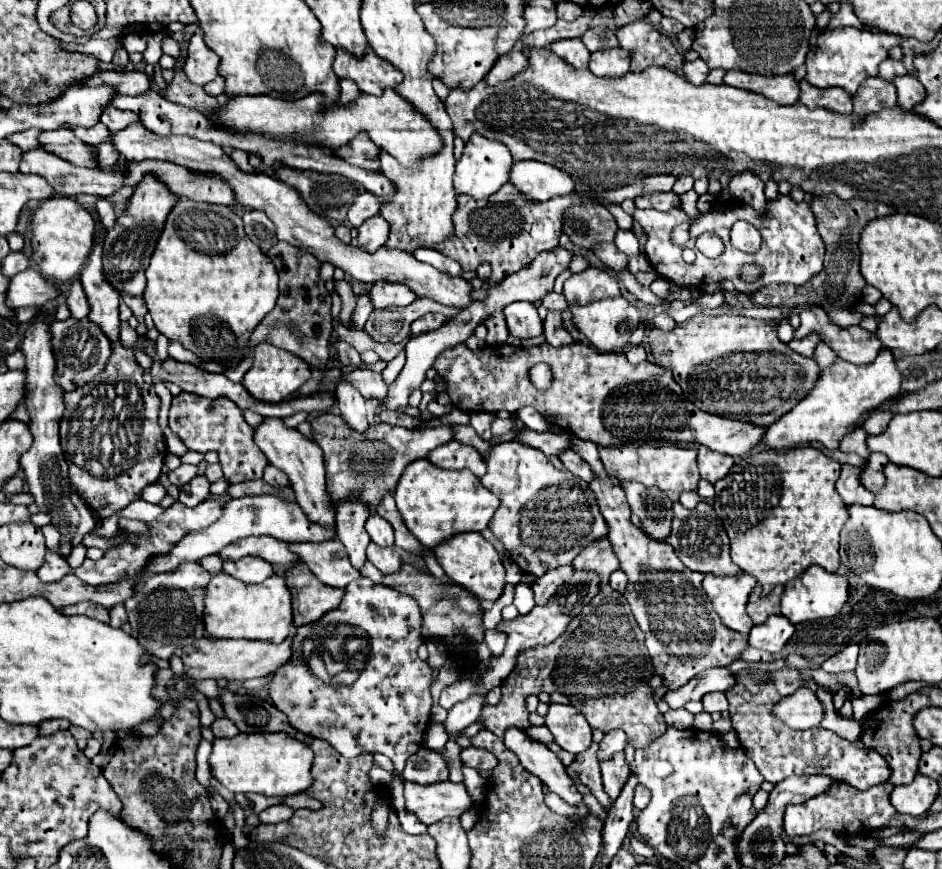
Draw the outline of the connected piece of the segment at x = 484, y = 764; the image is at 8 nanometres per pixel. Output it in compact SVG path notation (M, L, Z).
M479 747L463 749L461 761L473 769L485 769L485 771L491 771L497 767L497 757L493 753L489 753L487 749L479 749Z

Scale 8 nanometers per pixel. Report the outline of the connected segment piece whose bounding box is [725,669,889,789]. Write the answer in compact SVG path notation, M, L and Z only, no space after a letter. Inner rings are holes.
M779 669L775 673L745 673L745 677L737 675L737 683L725 693L729 701L729 715L733 729L737 731L737 737L741 745L745 747L745 753L751 757L751 761L757 765L765 781L779 783L789 775L827 775L835 781L849 783L855 789L869 789L877 783L885 783L889 779L889 767L885 765L885 759L879 753L873 753L865 749L859 741L851 743L847 739L841 739L829 729L807 729L797 731L789 729L781 719L773 715L773 707L787 697L789 693L797 691L805 685L805 679L795 669ZM767 675L767 681L763 683L761 677Z

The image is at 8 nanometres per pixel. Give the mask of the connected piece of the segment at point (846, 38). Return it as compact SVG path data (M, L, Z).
M841 27L841 29L827 29L819 35L815 49L807 53L807 75L805 79L819 87L843 87L847 93L857 93L859 85L865 81L865 77L873 77L879 73L881 61L889 57L889 49L893 45L899 45L901 37L887 35L879 31L869 29L855 29L855 27Z

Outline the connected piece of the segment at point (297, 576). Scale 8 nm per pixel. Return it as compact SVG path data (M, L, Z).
M297 563L285 571L287 587L293 595L293 623L307 625L317 621L329 609L337 609L343 599L343 589L321 585L305 563Z

